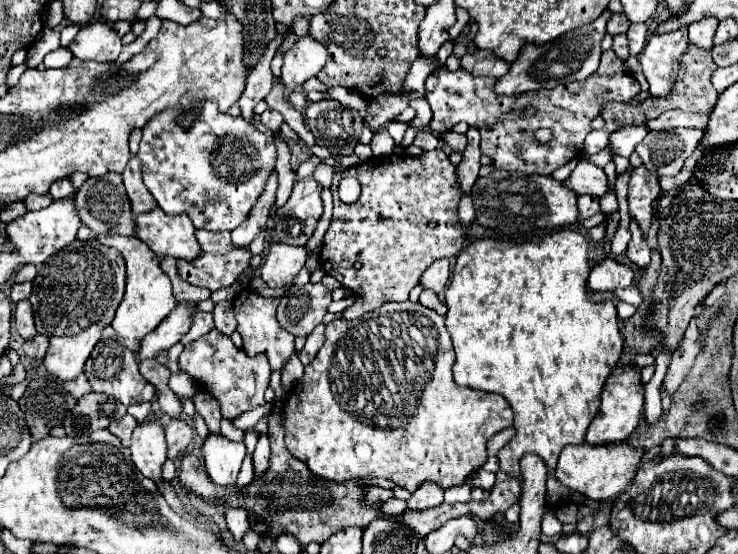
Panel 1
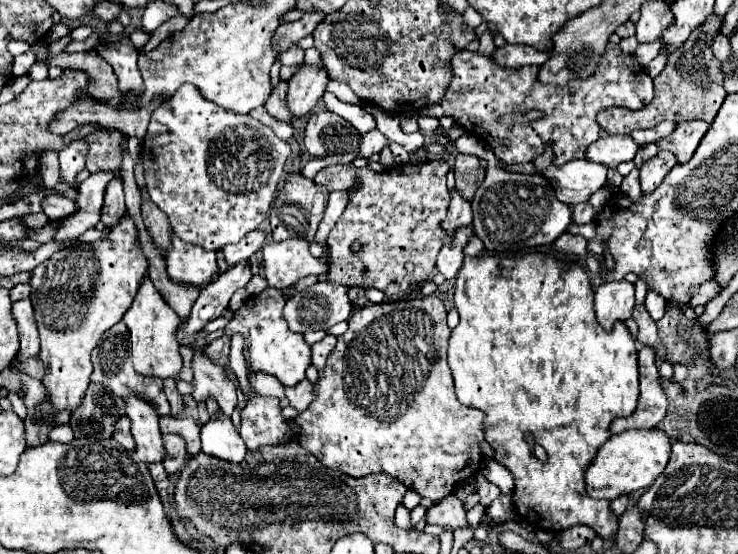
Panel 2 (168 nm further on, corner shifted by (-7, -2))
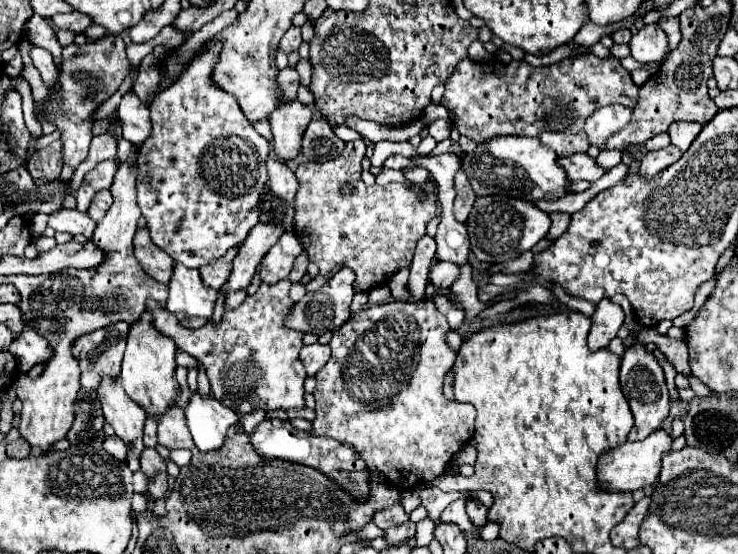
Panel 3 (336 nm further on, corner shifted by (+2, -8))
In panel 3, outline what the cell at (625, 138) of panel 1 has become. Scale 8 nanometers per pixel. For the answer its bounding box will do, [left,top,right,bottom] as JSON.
[558,153,604,183]

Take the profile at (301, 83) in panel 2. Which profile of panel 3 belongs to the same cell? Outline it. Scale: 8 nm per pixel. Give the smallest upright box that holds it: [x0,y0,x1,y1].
[270,101,312,161]

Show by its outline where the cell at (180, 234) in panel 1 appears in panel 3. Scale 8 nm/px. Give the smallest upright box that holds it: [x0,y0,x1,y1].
[166,263,218,321]

